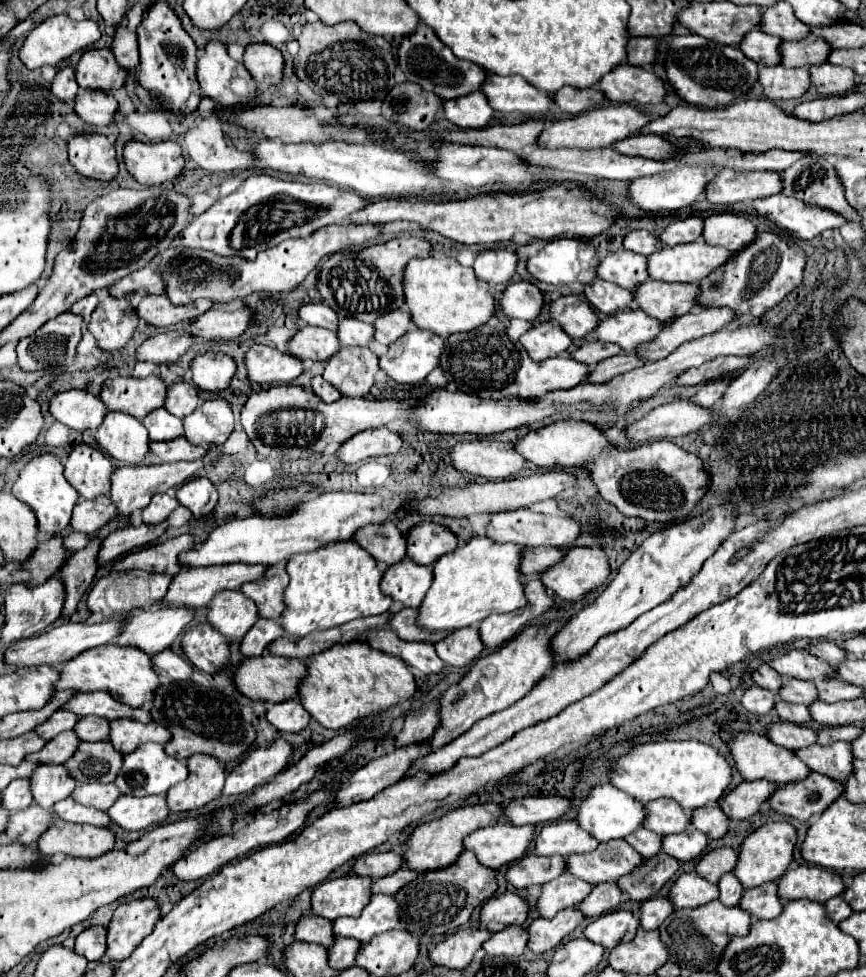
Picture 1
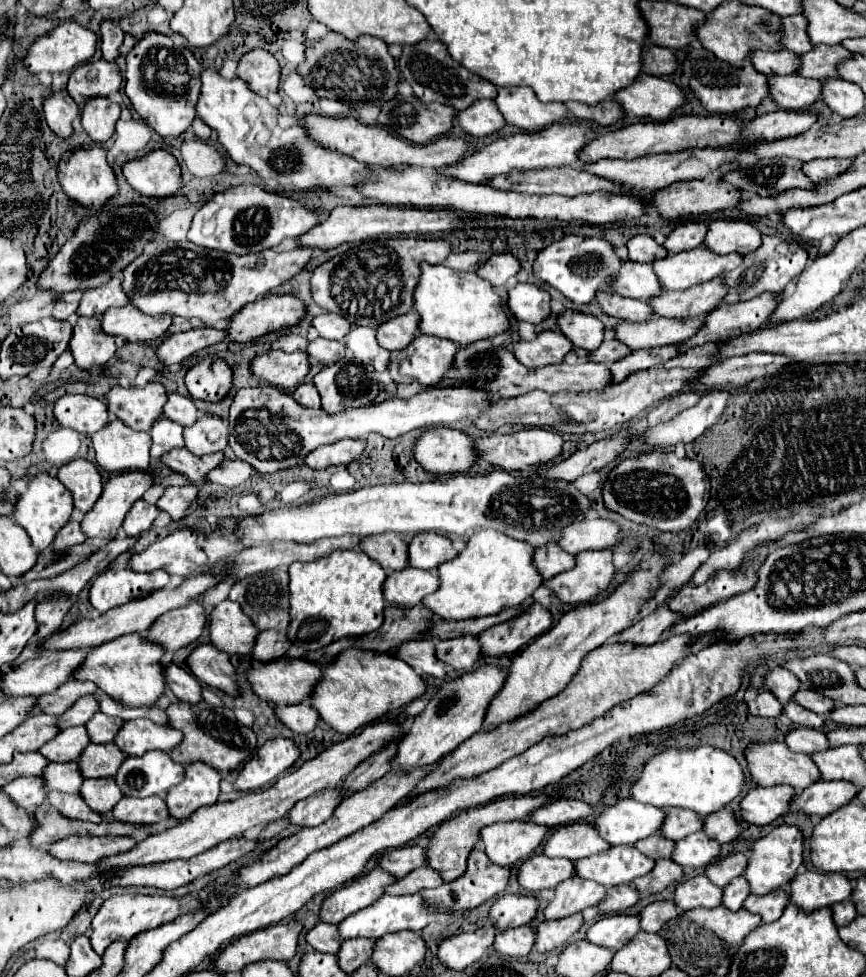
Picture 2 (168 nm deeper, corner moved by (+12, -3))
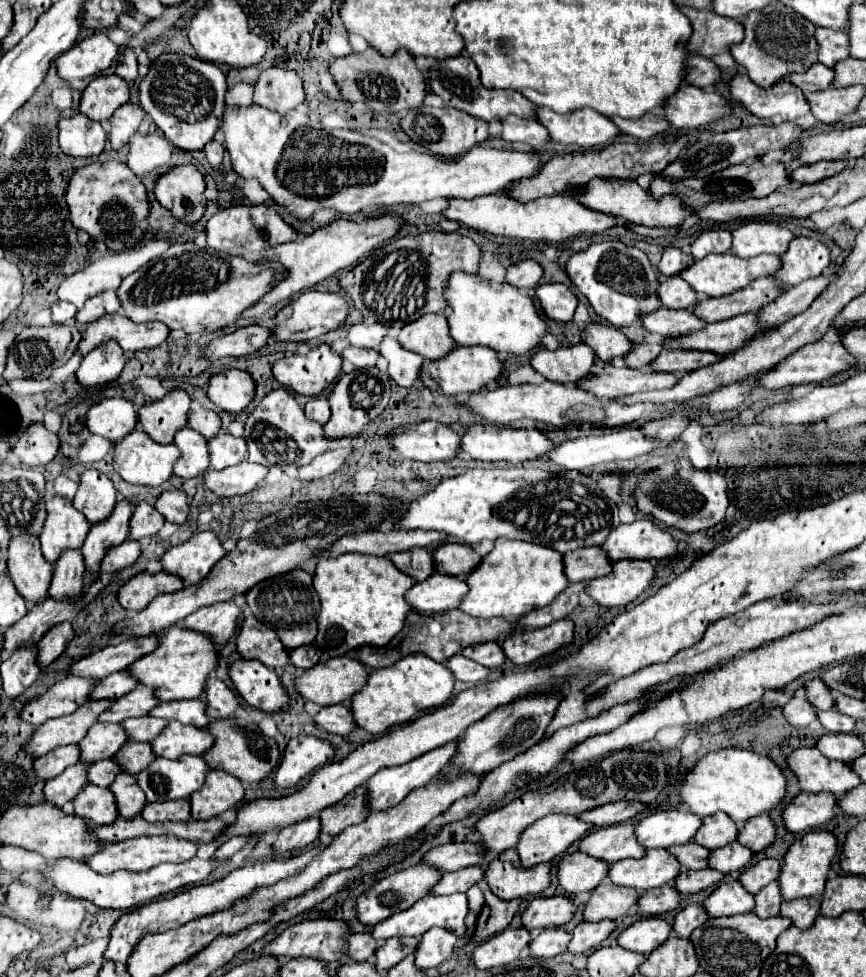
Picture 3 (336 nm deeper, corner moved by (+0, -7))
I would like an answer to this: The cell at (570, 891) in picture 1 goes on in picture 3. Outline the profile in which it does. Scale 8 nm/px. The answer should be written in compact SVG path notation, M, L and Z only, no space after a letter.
M612 881L602 883L592 891L592 899L586 903L584 919L586 921L602 921L602 919L620 919L624 917L636 903L638 891L632 887L620 887Z

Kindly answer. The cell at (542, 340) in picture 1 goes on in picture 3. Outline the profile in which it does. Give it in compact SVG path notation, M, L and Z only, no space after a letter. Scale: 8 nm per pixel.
M580 343L574 347L560 347L556 351L540 349L532 357L532 367L548 381L578 383L592 375L590 369L594 359L594 351L586 343Z

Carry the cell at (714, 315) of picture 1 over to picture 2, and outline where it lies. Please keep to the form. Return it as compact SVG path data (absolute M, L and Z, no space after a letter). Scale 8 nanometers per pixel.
M764 293L756 299L736 305L720 303L716 309L706 313L706 317L702 317L702 329L696 335L674 347L678 353L682 353L706 343L718 343L720 339L724 341L734 335L754 331L768 319L768 315L774 309L776 309L776 295L772 293Z

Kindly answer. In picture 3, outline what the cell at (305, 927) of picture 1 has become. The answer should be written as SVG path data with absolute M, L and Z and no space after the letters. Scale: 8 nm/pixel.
M352 933L348 939L348 955L354 961L368 961L376 953L376 939L368 933Z

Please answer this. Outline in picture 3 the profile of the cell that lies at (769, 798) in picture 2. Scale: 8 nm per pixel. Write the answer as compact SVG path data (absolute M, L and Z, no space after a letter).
M800 793L784 811L784 823L790 831L800 833L820 827L834 819L838 799L834 793Z

